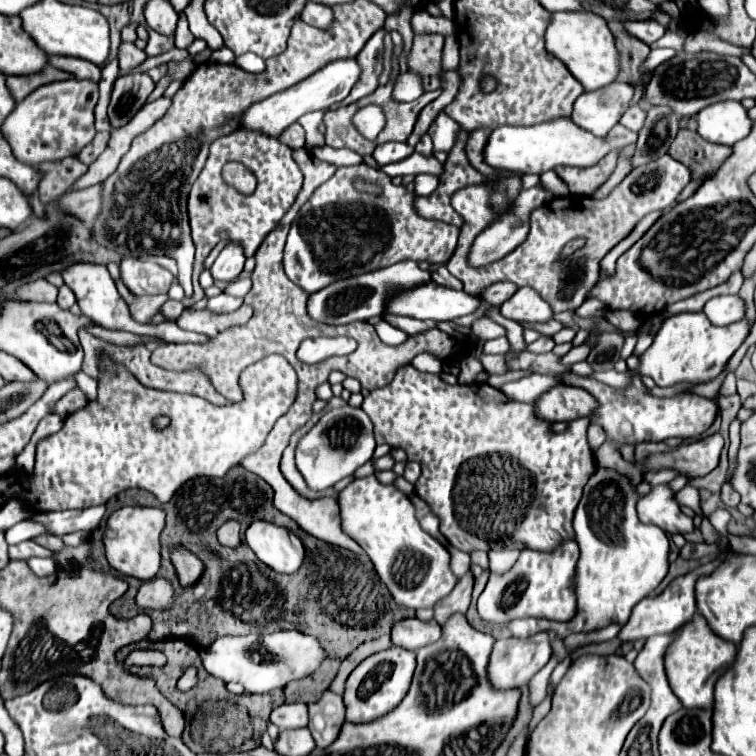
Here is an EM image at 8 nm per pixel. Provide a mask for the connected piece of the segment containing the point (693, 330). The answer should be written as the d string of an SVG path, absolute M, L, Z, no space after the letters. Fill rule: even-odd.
M686 312L666 318L662 328L658 330L652 346L640 356L638 370L626 370L626 372L594 372L592 378L606 382L612 388L626 388L630 386L634 376L650 376L656 386L674 386L680 382L690 384L704 384L718 376L718 372L726 366L730 356L740 348L740 344L746 340L750 328L746 320L734 322L730 326L714 326L708 322L704 312Z

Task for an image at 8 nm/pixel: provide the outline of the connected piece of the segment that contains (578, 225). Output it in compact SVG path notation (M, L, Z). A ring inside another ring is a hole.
M664 154L662 158L634 168L622 184L618 184L608 198L604 200L592 200L586 196L564 196L554 198L540 208L532 210L530 214L530 234L514 252L510 252L506 258L502 258L496 264L472 268L466 260L470 244L482 232L494 218L500 216L500 212L494 212L490 208L490 186L466 186L452 194L452 208L464 218L464 226L460 230L460 240L454 256L448 262L448 270L452 276L458 276L458 280L464 284L464 292L474 294L474 298L482 300L482 290L496 282L514 282L516 286L530 286L534 288L554 312L564 310L576 310L588 296L588 292L594 288L594 284L600 278L600 260L612 250L624 236L632 232L632 228L650 212L664 210L668 212L674 204L682 188L690 182L690 168L682 166L682 162L670 158ZM574 238L584 238L586 246L578 252L574 252L570 258L558 262L558 254L564 248L566 242Z

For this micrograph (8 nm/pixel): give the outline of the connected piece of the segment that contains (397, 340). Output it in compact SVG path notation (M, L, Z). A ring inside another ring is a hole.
M384 320L376 324L376 332L378 332L380 340L382 340L384 344L388 344L388 346L398 346L398 344L402 344L402 342L406 340L406 336L404 336L400 330L396 330L394 326L390 326L390 324L384 322Z

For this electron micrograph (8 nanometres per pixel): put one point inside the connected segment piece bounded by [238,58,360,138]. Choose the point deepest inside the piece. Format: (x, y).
(332, 84)

